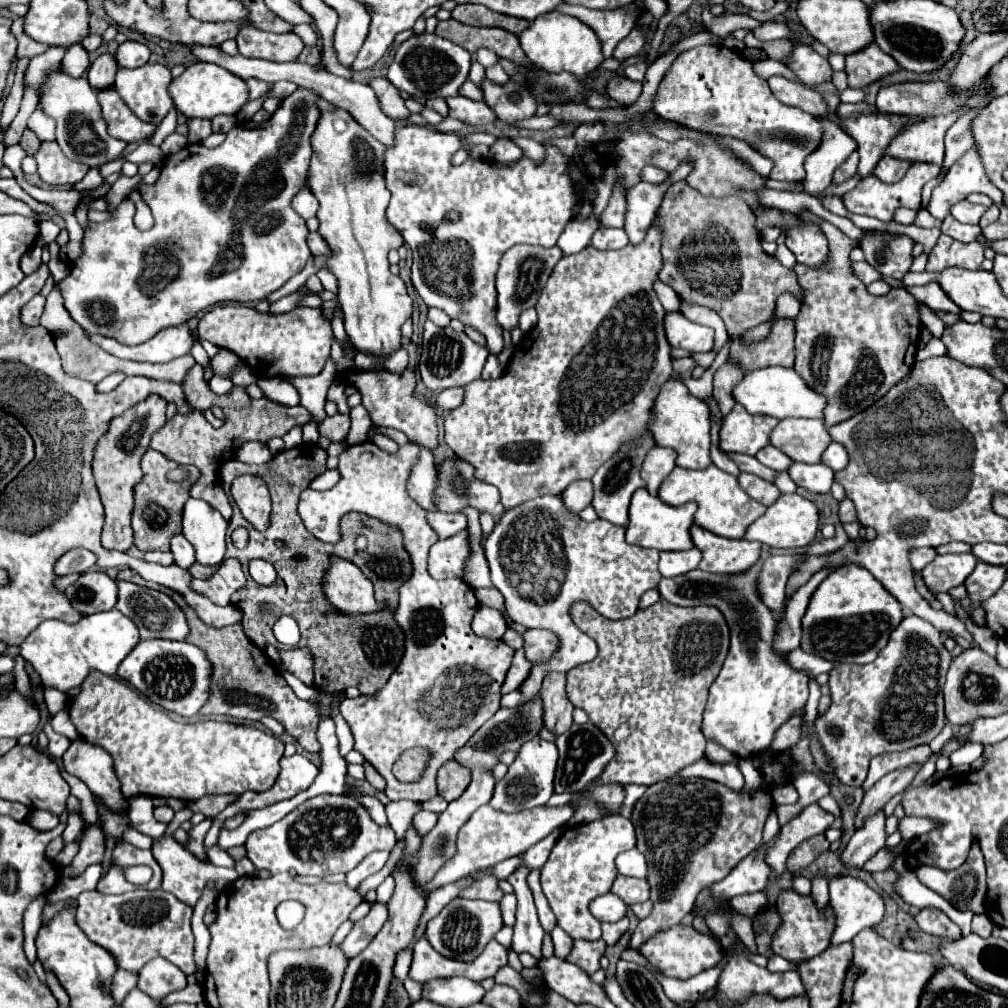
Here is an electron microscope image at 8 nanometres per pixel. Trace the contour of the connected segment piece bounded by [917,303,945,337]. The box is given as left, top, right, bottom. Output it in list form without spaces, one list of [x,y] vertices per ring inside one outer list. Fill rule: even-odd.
[[[919,303],[917,305],[917,313],[919,313],[919,321],[925,325],[925,327],[929,327],[931,329],[931,333],[935,335],[935,337],[941,337],[941,333],[943,333],[943,321],[935,315],[935,311],[933,309],[929,309],[927,305],[923,305],[923,303]]]

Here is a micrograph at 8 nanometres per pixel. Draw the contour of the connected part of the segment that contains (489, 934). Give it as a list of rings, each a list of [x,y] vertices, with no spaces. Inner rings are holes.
[[[455,897],[443,907],[443,911],[437,917],[429,921],[425,937],[433,945],[433,949],[439,951],[441,955],[459,961],[471,961],[485,949],[485,945],[493,939],[493,935],[501,927],[503,927],[503,917],[501,917],[499,901]]]

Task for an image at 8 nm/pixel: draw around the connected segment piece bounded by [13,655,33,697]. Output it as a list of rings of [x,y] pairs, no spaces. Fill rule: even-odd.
[[[17,655],[15,656],[15,661],[16,665],[13,670],[16,680],[15,686],[22,695],[25,695],[25,697],[33,697],[29,677],[24,669],[25,660],[20,655]]]

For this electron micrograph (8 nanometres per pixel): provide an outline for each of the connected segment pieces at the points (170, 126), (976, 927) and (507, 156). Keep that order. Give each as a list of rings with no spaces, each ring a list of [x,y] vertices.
[[[174,107],[161,121],[155,133],[147,139],[147,143],[151,143],[151,145],[157,145],[157,147],[159,147],[159,145],[161,145],[161,141],[163,141],[167,135],[171,135],[171,133],[174,132],[177,124],[177,110]]]
[[[987,913],[975,915],[971,923],[971,931],[983,938],[987,938],[991,935],[994,923]]]
[[[499,137],[489,149],[491,149],[489,157],[495,159],[495,161],[501,161],[501,163],[515,161],[515,159],[519,159],[521,153],[523,153],[521,147],[519,147],[515,141],[511,141],[509,137]]]

